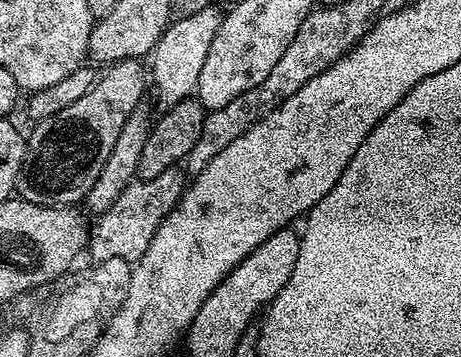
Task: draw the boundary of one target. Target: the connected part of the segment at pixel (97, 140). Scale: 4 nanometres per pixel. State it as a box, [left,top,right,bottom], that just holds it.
[16,59,146,206]

